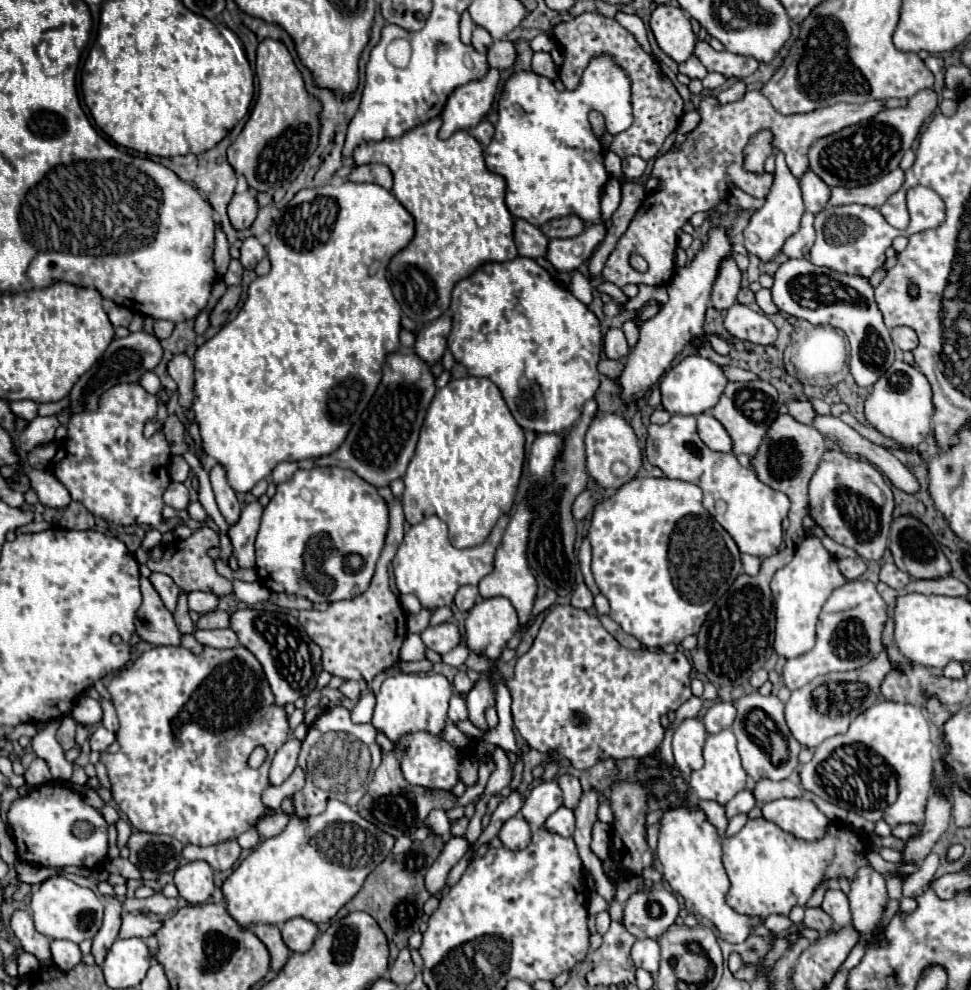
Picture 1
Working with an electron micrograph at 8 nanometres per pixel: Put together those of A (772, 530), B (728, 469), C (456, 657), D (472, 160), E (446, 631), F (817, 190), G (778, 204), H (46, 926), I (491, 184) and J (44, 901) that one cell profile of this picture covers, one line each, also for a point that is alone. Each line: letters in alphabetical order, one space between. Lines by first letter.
A B
C
D I
E
F
G
H J

